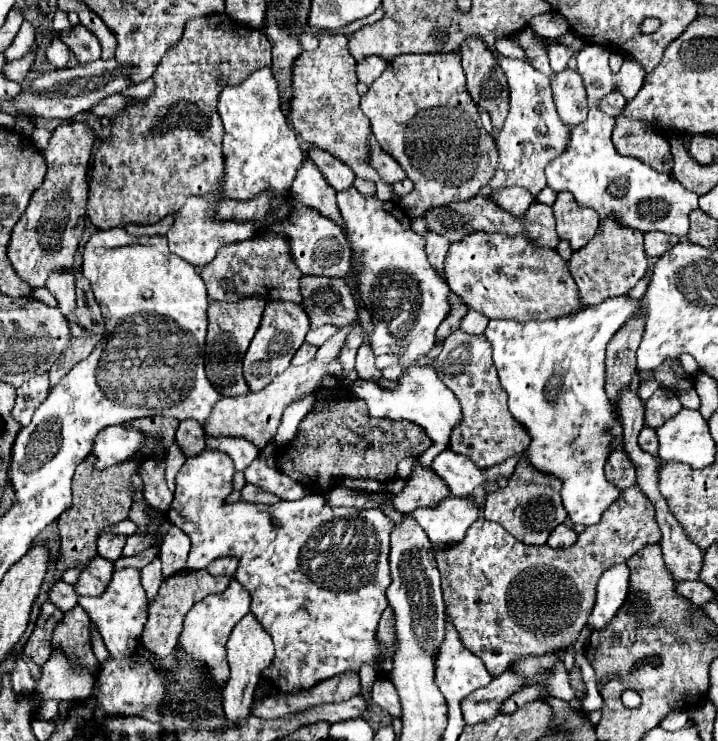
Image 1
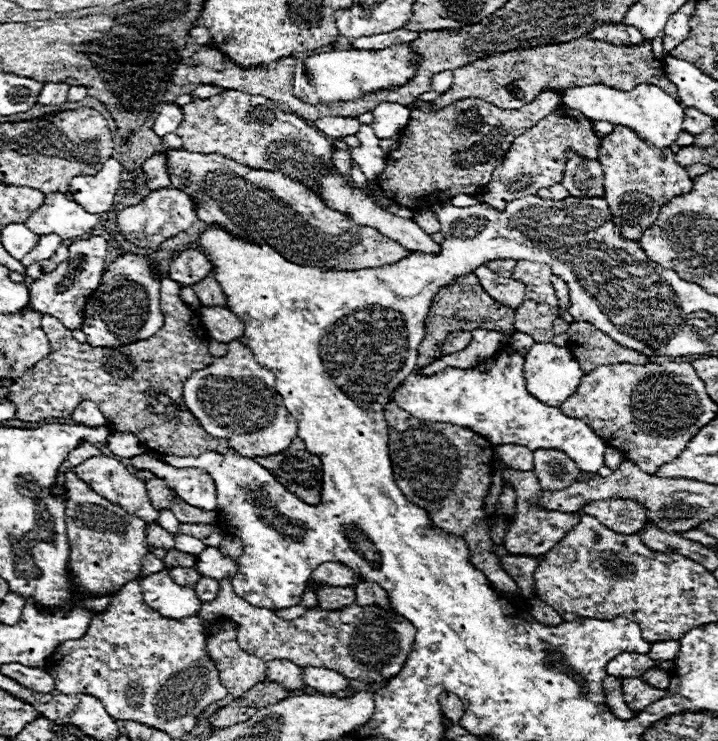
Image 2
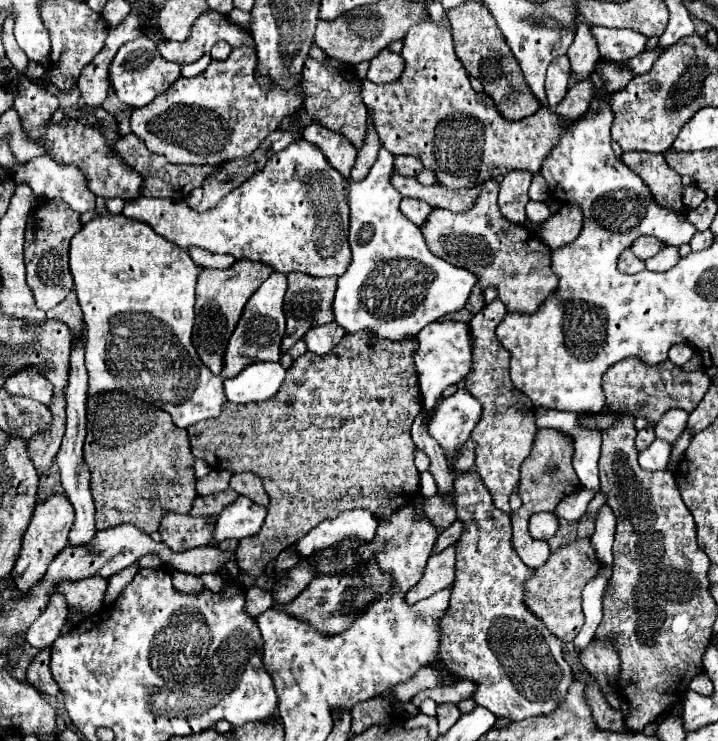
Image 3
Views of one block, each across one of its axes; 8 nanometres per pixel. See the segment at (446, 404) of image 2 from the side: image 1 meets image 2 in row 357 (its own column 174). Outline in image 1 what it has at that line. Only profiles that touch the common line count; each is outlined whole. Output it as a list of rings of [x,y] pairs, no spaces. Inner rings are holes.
[[[204,450],[200,456],[188,458],[184,462],[182,470],[176,476],[176,492],[174,492],[174,500],[172,500],[168,518],[178,528],[182,528],[190,536],[190,540],[192,540],[192,550],[188,554],[188,568],[190,570],[202,570],[212,560],[216,560],[220,556],[236,556],[240,560],[242,566],[238,566],[236,578],[250,592],[250,596],[252,596],[250,610],[260,620],[260,624],[264,626],[264,630],[272,636],[274,646],[276,646],[276,656],[272,660],[272,666],[276,670],[266,670],[264,676],[270,678],[274,682],[274,686],[278,690],[282,690],[282,692],[308,690],[308,688],[316,686],[318,682],[322,682],[326,678],[334,678],[334,676],[338,676],[342,672],[350,672],[350,670],[358,672],[362,664],[370,664],[370,666],[374,666],[374,670],[378,672],[378,676],[390,678],[396,646],[390,646],[388,652],[380,652],[382,644],[380,644],[380,640],[376,640],[376,628],[378,628],[378,622],[380,622],[380,616],[382,616],[384,608],[388,606],[388,602],[386,602],[386,588],[390,586],[390,534],[392,534],[394,524],[380,510],[360,510],[360,512],[356,512],[356,510],[350,510],[350,508],[328,508],[326,502],[324,502],[324,498],[318,498],[318,496],[306,496],[306,498],[296,500],[296,502],[276,502],[272,506],[250,504],[250,502],[230,504],[227,503],[226,498],[233,491],[232,478],[234,472],[235,468],[232,460],[228,460],[228,456],[212,452],[212,450]]]

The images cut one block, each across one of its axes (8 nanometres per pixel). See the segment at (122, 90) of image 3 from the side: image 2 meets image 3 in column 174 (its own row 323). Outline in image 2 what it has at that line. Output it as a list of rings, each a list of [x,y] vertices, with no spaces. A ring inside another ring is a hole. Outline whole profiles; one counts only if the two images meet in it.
[[[90,236],[90,238],[80,238],[70,244],[70,258],[68,264],[60,264],[54,272],[46,274],[44,278],[34,280],[30,288],[30,306],[40,310],[42,314],[52,314],[54,318],[60,318],[68,330],[80,328],[82,318],[84,318],[84,306],[88,296],[96,290],[100,284],[102,272],[106,268],[106,254],[108,254],[108,244],[106,238],[102,236]]]

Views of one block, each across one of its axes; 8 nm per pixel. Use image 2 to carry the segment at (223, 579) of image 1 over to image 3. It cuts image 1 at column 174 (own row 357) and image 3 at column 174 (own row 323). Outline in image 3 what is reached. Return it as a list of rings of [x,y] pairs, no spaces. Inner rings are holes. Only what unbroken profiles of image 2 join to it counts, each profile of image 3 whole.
[[[172,572],[172,580],[174,580],[174,588],[184,590],[184,592],[200,592],[204,588],[198,576],[184,574],[184,572]]]

